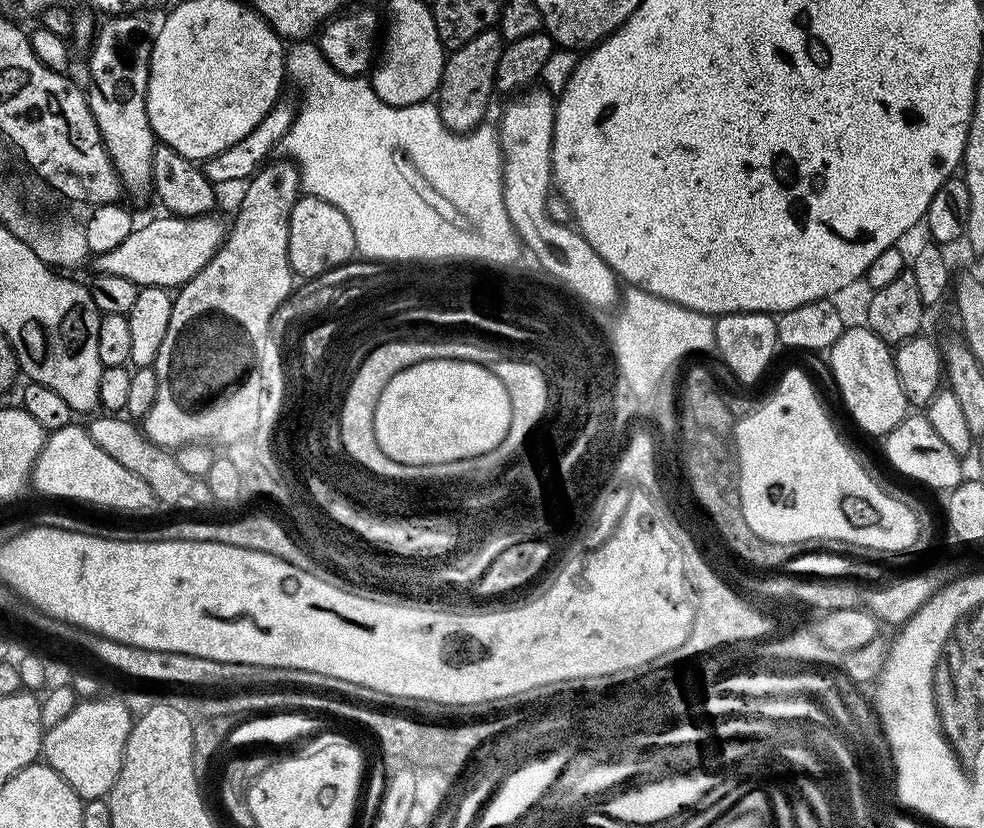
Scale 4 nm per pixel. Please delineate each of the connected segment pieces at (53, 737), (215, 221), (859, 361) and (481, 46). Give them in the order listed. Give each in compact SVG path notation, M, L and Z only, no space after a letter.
M81 699L64 721L44 734L43 763L50 765L83 801L107 797L118 778L126 738L134 723L134 712L122 701L102 699Z
M163 214L149 224L133 227L126 239L114 250L106 250L95 257L96 272L118 274L130 278L137 288L179 289L194 274L198 274L214 258L214 254L223 244L226 235L226 224L216 214L202 216L174 216Z
M867 326L845 327L838 342L834 342L827 353L826 363L832 369L832 380L840 387L840 396L853 422L862 431L883 437L909 415L910 405L906 394L902 394L902 382L898 382L893 349Z
M489 30L470 38L466 46L458 46L447 53L440 70L438 107L442 122L451 132L470 132L485 123L488 99L496 92L496 67L505 47L506 41L499 31Z

